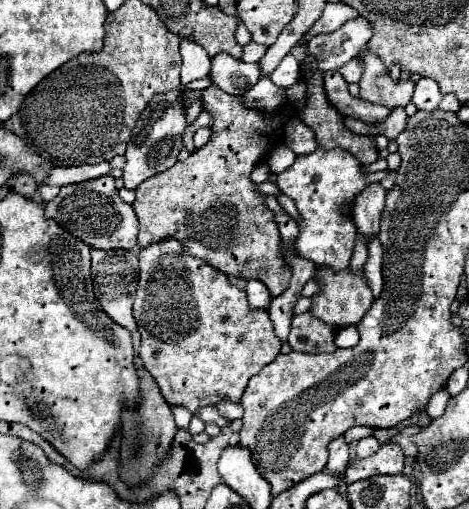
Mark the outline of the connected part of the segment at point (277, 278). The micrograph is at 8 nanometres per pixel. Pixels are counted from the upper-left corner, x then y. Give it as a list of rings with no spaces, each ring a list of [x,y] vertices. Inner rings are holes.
[[[216,85],[202,91],[204,109],[212,115],[212,137],[208,145],[194,151],[186,161],[146,179],[136,189],[134,213],[138,217],[138,245],[146,247],[166,237],[180,237],[186,253],[212,265],[214,269],[262,281],[270,297],[278,297],[290,285],[292,269],[280,253],[280,233],[274,225],[274,213],[262,203],[264,195],[256,191],[250,179],[258,159],[266,157],[282,143],[282,127],[288,111],[264,113],[242,107],[242,97],[230,97]]]

